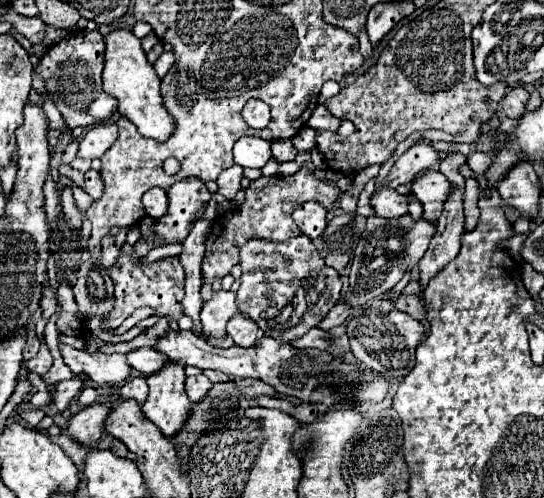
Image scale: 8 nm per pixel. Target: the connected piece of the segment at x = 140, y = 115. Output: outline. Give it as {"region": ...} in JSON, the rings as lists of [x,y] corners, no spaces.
{"region":[[[114,30],[106,38],[106,64],[104,64],[104,90],[114,96],[120,106],[118,112],[128,118],[142,136],[152,138],[156,142],[166,142],[174,132],[174,118],[164,108],[160,96],[160,78],[156,76],[152,64],[146,60],[146,54],[140,46],[140,40],[128,30]]]}

